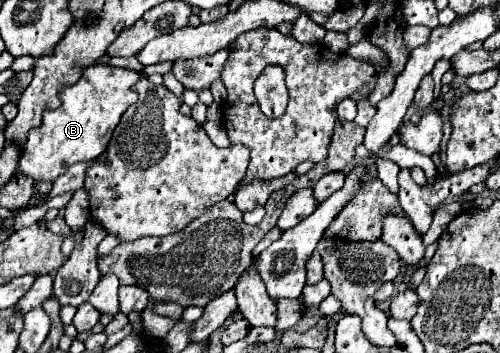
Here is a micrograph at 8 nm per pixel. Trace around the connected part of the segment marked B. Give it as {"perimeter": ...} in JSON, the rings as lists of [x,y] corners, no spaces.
{"perimeter":[[[104,63],[88,65],[74,85],[60,89],[60,107],[46,109],[42,113],[42,123],[28,131],[18,169],[32,179],[54,181],[74,163],[100,157],[106,151],[124,111],[138,99],[134,91],[138,79],[140,73],[132,69],[112,67]]]}

